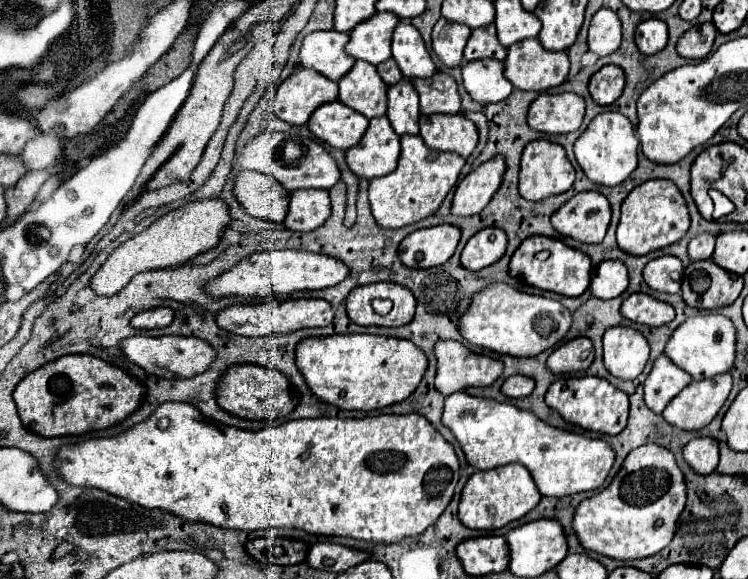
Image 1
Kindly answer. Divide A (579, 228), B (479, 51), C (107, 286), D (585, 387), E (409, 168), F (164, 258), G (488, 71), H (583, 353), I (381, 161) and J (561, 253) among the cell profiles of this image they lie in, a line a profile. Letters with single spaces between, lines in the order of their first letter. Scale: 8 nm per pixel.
A
B
C F
D
E
G
H
I
J

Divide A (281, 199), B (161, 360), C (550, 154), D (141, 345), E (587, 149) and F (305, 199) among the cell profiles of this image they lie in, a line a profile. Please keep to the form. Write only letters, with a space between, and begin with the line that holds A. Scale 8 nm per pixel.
A
B D
C
E
F

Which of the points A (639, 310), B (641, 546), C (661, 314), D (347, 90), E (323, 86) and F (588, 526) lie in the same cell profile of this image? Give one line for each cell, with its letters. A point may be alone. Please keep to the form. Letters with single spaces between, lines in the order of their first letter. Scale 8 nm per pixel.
A C
B F
D
E

